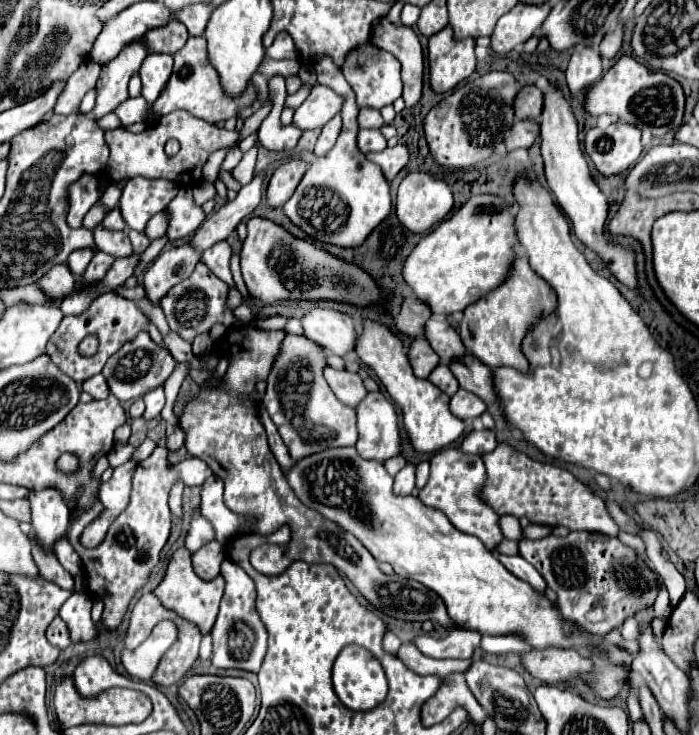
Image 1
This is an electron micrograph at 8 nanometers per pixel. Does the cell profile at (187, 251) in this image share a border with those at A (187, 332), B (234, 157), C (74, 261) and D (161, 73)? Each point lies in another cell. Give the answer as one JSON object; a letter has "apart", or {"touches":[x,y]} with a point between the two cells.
{"A":{"touches":[180,281]},"B":"apart","C":"apart","D":"apart"}

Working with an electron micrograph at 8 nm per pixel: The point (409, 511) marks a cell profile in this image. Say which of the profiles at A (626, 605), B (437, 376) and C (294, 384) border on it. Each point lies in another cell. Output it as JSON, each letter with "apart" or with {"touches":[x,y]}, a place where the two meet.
{"A":{"touches":[576,623]},"B":"apart","C":{"touches":[324,450]}}

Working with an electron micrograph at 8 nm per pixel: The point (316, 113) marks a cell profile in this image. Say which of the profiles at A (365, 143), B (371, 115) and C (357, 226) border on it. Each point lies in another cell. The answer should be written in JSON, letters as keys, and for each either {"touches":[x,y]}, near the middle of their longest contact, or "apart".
{"A":"apart","B":"apart","C":{"touches":[335,91]}}

